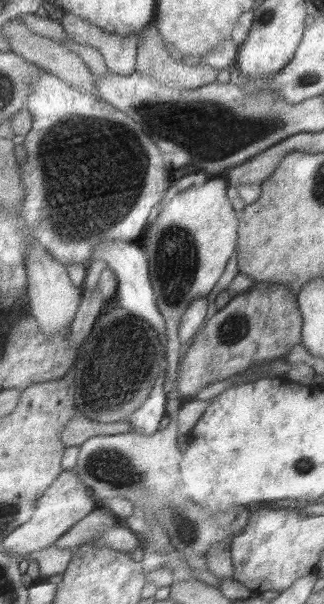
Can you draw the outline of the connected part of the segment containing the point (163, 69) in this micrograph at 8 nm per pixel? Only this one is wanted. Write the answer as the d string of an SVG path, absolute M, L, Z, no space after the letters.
M151 24L143 32L139 48L137 71L155 75L163 83L181 85L187 89L198 89L219 80L219 71L209 64L193 66L183 64L171 56L157 24Z

